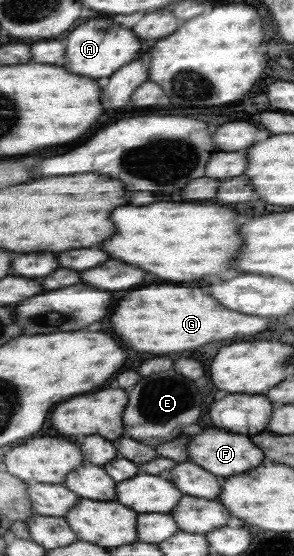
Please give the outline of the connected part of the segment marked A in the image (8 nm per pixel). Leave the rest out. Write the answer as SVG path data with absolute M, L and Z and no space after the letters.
M94 18L82 26L75 26L66 38L66 54L64 54L64 68L72 74L80 74L86 78L108 78L118 68L130 64L140 54L140 40L128 28L114 24L108 18Z

